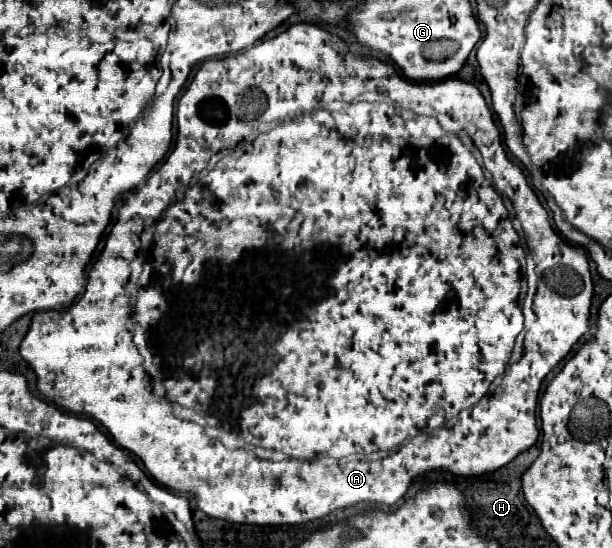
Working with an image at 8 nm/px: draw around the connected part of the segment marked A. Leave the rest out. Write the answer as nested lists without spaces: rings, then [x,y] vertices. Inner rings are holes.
[[[297,23],[291,25],[285,33],[259,41],[247,51],[223,59],[207,59],[201,63],[199,71],[177,103],[177,139],[173,151],[167,155],[163,165],[153,171],[153,175],[149,175],[145,185],[139,185],[133,195],[127,197],[127,203],[119,207],[117,223],[107,237],[105,249],[91,267],[83,297],[71,305],[69,311],[47,311],[45,315],[35,315],[27,335],[19,345],[19,353],[35,371],[37,391],[43,397],[59,405],[63,411],[97,419],[111,433],[117,445],[129,449],[143,461],[147,471],[159,483],[173,491],[193,493],[197,507],[209,518],[249,525],[293,525],[313,521],[337,509],[353,507],[359,503],[391,507],[409,491],[415,479],[425,477],[427,473],[445,471],[459,477],[491,473],[535,445],[539,437],[535,411],[541,383],[589,331],[591,297],[593,281],[589,275],[585,251],[565,243],[553,231],[549,215],[529,187],[523,171],[519,165],[509,161],[501,145],[499,129],[495,127],[477,85],[459,77],[431,83],[411,81],[385,61],[353,55],[349,51],[349,43],[345,43],[339,35],[325,31],[319,25]],[[477,161],[483,161],[485,169],[491,171],[493,180],[483,175],[483,169]],[[141,232],[154,232],[150,246],[142,246]],[[521,242],[529,245],[537,263],[535,271],[541,281],[533,301],[537,321],[527,331],[523,357],[517,362],[511,362],[509,359],[513,355],[515,339],[523,331],[521,305],[527,295],[527,257]],[[140,255],[145,258],[145,265],[137,281],[139,293],[131,298],[123,291],[123,285],[131,273],[131,259]],[[275,257],[287,257],[289,261],[269,261]],[[171,303],[179,303],[181,315],[171,313]],[[145,329],[151,337],[153,353],[161,357],[163,369],[169,371],[169,379],[163,377],[167,399],[177,405],[181,405],[181,401],[185,401],[185,405],[209,405],[207,423],[225,429],[225,438],[211,439],[199,425],[173,417],[169,401],[153,395],[153,382],[143,367],[145,357],[140,352],[145,347],[149,350]],[[503,371],[501,385],[493,394],[489,394],[489,398],[485,397],[493,379]],[[481,397],[484,398],[473,409],[461,411],[469,405],[475,405]]]

